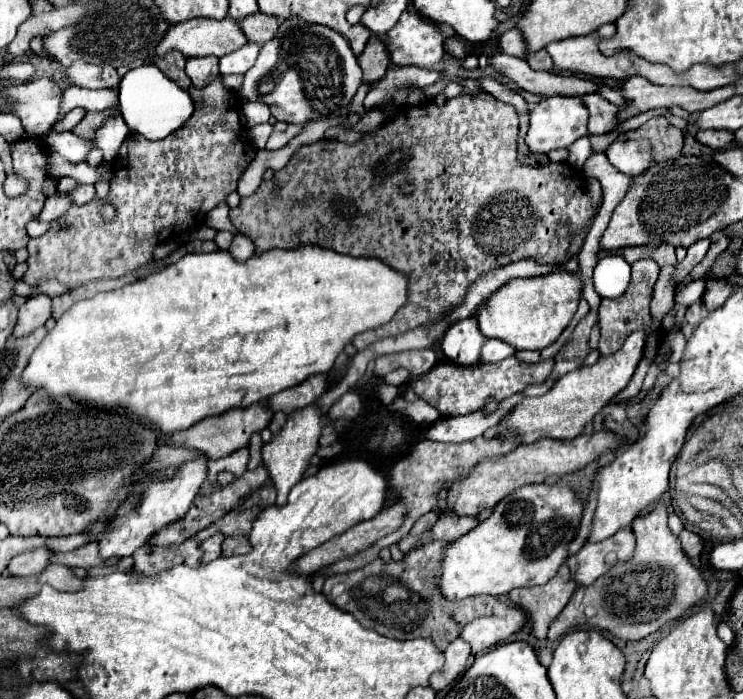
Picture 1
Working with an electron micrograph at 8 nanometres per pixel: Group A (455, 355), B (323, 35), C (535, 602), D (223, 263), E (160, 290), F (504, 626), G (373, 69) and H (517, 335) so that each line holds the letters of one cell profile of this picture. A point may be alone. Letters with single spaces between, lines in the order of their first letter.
A
B
C
D E
F
G
H

